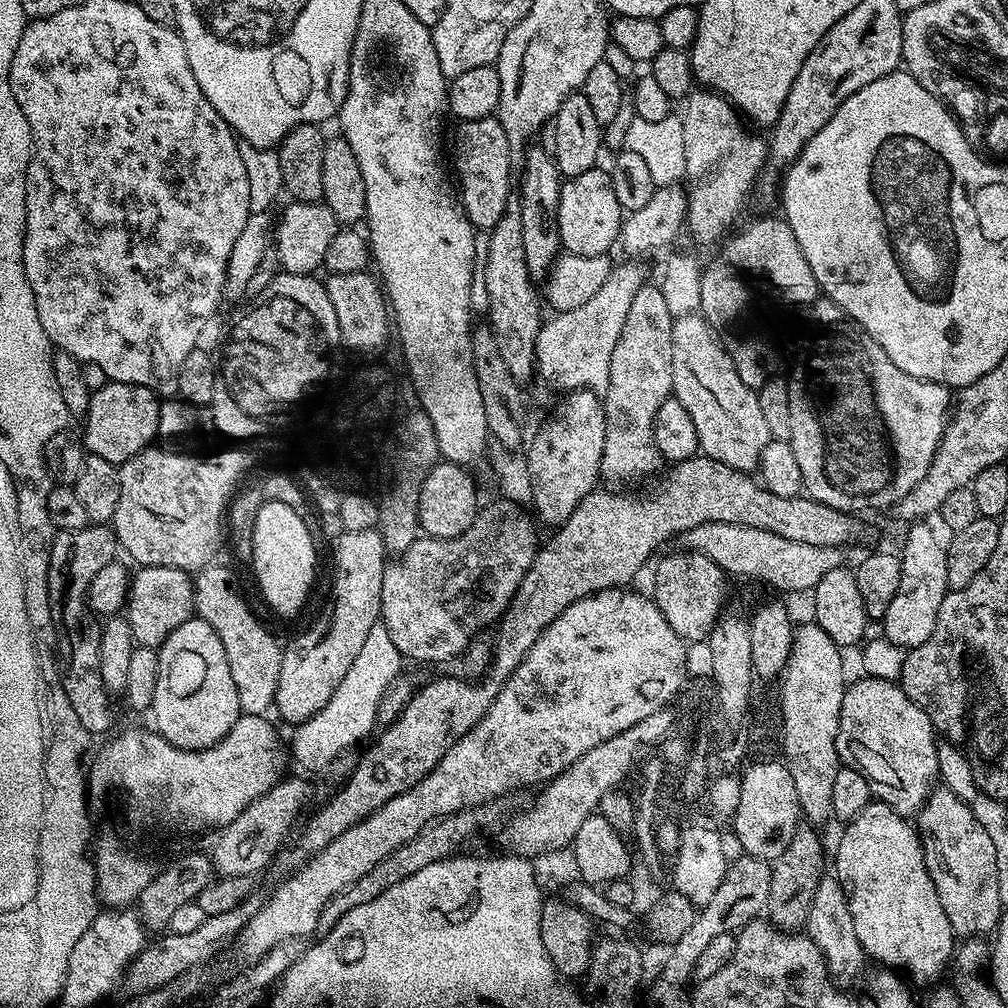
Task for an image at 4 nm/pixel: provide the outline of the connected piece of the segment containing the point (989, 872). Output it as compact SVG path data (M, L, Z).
M937 786L919 813L919 820L924 861L938 890L938 902L942 902L946 918L950 918L953 933L960 938L984 938L995 933L1002 911L998 898L998 854L990 834L986 834L982 822L974 818L972 805L962 802L949 788Z

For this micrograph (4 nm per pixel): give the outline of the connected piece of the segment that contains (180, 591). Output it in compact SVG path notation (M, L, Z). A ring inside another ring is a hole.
M140 566L135 569L128 585L126 615L130 630L137 644L159 649L160 645L182 626L182 622L193 619L196 603L194 602L194 580L189 573L170 566Z

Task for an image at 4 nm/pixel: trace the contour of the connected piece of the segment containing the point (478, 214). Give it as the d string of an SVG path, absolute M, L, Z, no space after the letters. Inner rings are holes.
M495 115L462 120L456 128L456 176L460 205L473 228L491 230L509 211L508 195L514 192L514 165L506 130ZM460 179L460 184L459 180Z

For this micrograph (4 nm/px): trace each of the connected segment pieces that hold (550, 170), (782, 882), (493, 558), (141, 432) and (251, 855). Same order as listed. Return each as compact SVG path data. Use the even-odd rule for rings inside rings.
M532 146L525 151L522 171L518 176L518 211L522 218L522 246L526 250L526 266L533 281L540 282L547 277L552 263L561 255L560 234L558 228L558 200L564 185L556 157L539 146Z
M812 826L797 828L794 838L790 838L790 846L786 846L780 859L771 861L772 877L766 916L781 930L800 930L807 925L814 890L818 888L818 882L826 874L824 844L816 832L819 831Z
M499 502L493 508L481 507L474 522L462 534L449 540L421 535L393 562L385 563L382 574L380 618L401 657L420 664L444 664L460 658L479 632L495 625L514 598L526 570L538 551L536 528L525 509L516 502Z
M113 380L93 391L89 410L82 419L82 439L89 453L114 465L125 464L153 443L158 436L161 397L153 389L141 384L123 384Z
M289 775L281 778L269 792L259 796L234 822L223 825L215 833L216 841L212 844L210 855L212 867L220 876L252 876L263 870L267 864L271 865L276 859L276 853L285 847L289 839L288 831L297 827L301 819L300 811L304 803L312 796L312 788L304 780Z

